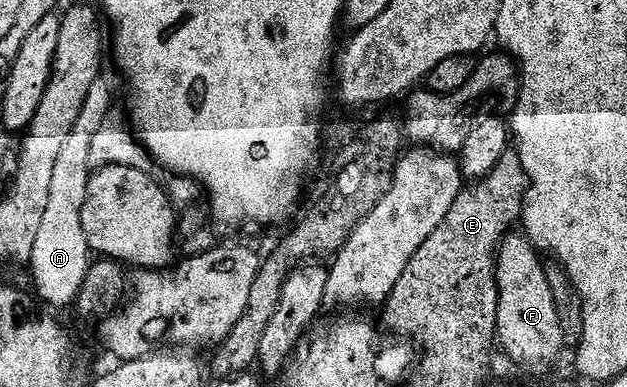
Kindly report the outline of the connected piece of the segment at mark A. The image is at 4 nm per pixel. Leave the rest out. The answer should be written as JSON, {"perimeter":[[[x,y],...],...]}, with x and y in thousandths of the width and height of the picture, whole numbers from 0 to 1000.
{"perimeter":[[[156,199],[145,225],[139,266],[132,266],[132,287],[126,307],[120,307],[120,328],[113,328],[113,349],[107,349],[100,367],[85,434],[75,548],[69,553],[62,584],[62,610],[56,618],[56,649],[49,677],[53,726],[59,734],[57,765],[67,780],[72,775],[73,791],[115,791],[129,760],[129,744],[142,708],[145,646],[139,628],[139,607],[132,607],[132,525],[139,525],[139,473],[145,444],[145,359],[152,359],[152,339],[158,339],[158,328],[171,318],[172,302],[167,300],[180,271],[180,220],[171,199]]]}

